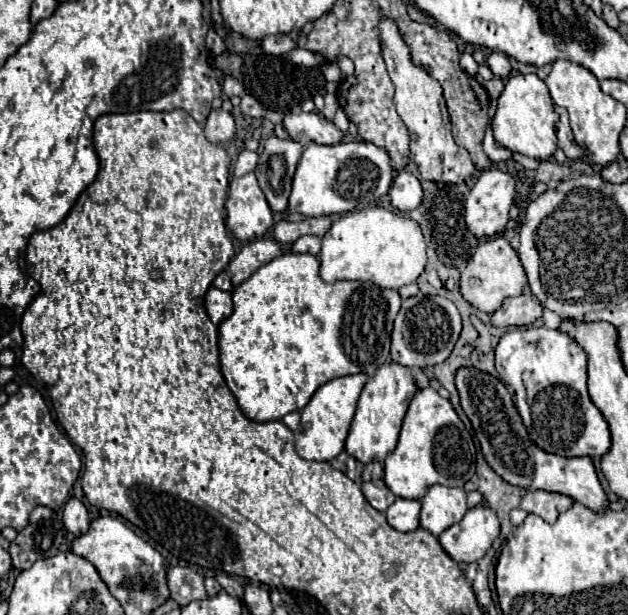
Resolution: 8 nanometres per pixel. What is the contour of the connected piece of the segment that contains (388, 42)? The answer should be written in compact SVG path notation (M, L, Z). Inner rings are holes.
M391 19L381 21L381 51L387 63L387 71L395 85L395 107L403 123L411 133L411 155L413 163L419 169L421 179L433 183L463 183L467 177L473 175L475 163L471 161L469 153L453 141L451 135L451 121L447 115L445 99L439 81L431 79L429 73L417 65L413 65L409 47L405 45L403 37L399 35L397 25Z

